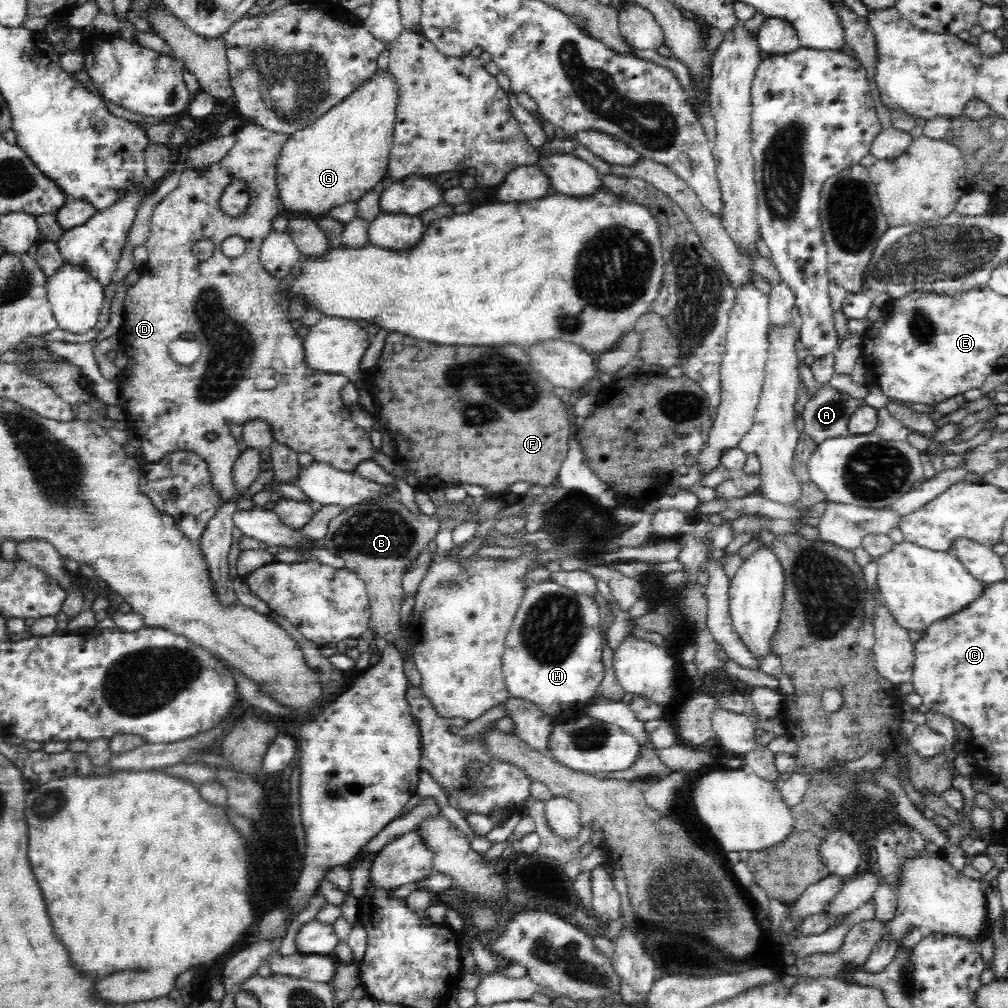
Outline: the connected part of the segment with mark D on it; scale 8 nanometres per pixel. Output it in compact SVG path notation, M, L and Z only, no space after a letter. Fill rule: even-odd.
M249 124L245 127L241 126L235 132L235 144L228 152L226 156L215 162L210 167L210 172L206 176L198 176L194 169L186 169L182 171L178 188L175 188L166 198L162 198L161 202L154 208L151 218L151 236L148 237L145 247L148 254L150 254L150 260L146 262L146 266L150 268L148 270L148 276L140 276L138 282L128 286L124 303L124 318L121 326L121 330L118 332L119 341L121 342L121 349L128 356L128 363L125 368L120 371L118 376L118 383L120 389L119 406L124 413L123 420L126 422L127 427L134 433L140 442L140 448L138 449L137 456L142 462L155 463L162 459L164 455L171 454L176 451L192 451L194 454L201 456L201 458L208 464L208 471L212 475L213 487L217 491L217 494L221 495L221 502L235 502L242 493L236 492L235 482L232 477L233 464L236 458L241 454L242 446L238 446L237 440L234 440L230 436L230 430L228 430L228 424L244 425L250 420L264 420L271 428L272 435L275 442L280 442L288 446L288 448L294 450L298 454L304 454L308 452L310 456L313 456L313 460L319 464L328 464L331 468L340 469L343 472L353 472L355 467L362 463L363 460L370 460L374 458L374 455L378 452L378 449L372 446L371 436L366 433L363 428L360 428L358 424L351 421L349 409L343 404L343 400L340 398L340 390L349 383L347 376L342 376L340 373L328 374L327 372L314 371L306 364L305 348L303 345L303 338L296 333L292 327L291 319L288 317L288 311L290 308L290 301L285 298L284 292L281 289L284 288L284 283L281 283L276 277L273 277L271 273L264 270L263 264L260 262L261 246L264 239L274 231L272 227L272 220L281 214L281 209L277 207L276 202L279 201L279 192L276 191L276 162L280 156L280 151L284 146L284 143L289 139L289 135L281 135L277 132L270 132L258 126L256 124ZM234 180L244 180L249 186L249 206L244 213L241 213L238 217L229 217L223 210L220 209L219 200L220 196L224 192L224 188ZM228 236L242 236L246 243L246 248L243 254L239 257L231 259L226 257L220 249L220 244L228 238ZM206 239L214 243L214 250L212 258L209 258L206 262L200 262L194 255L192 255L192 247L194 243L199 240ZM190 338L200 343L200 356L192 362L192 364L183 365L174 362L174 359L170 356L169 344L176 339ZM261 370L274 370L273 375L278 381L276 388L271 390L258 390L256 388L256 376Z

